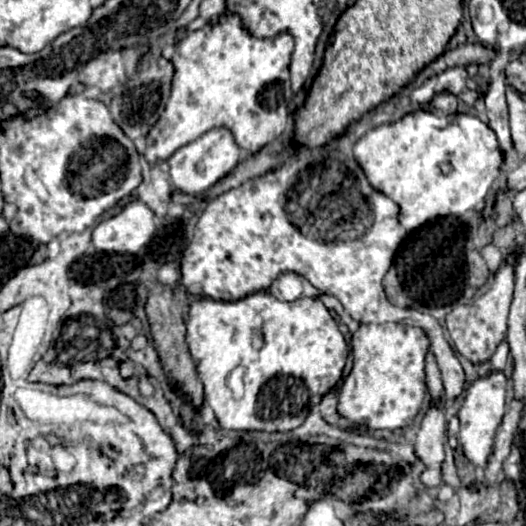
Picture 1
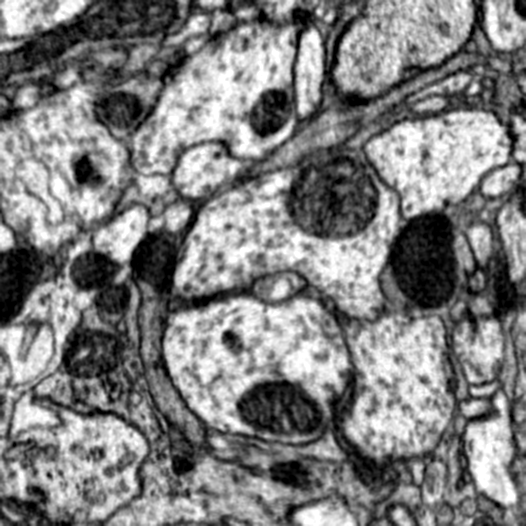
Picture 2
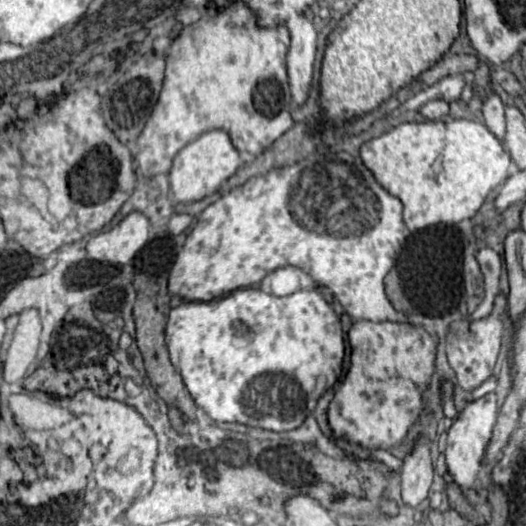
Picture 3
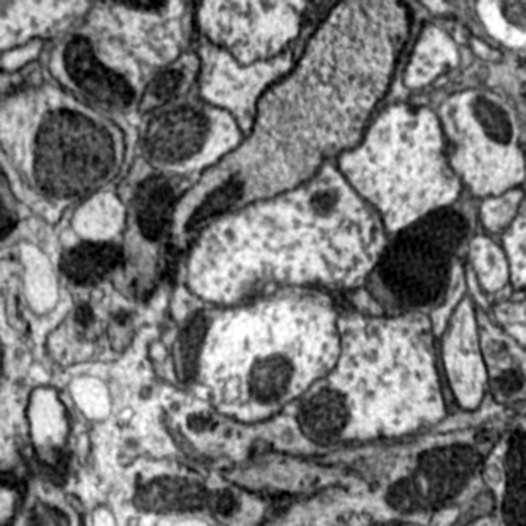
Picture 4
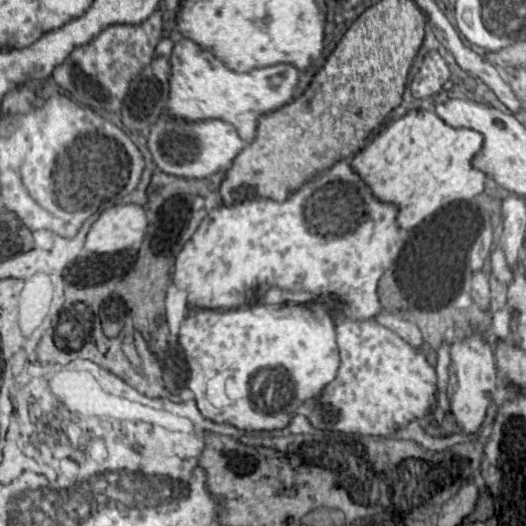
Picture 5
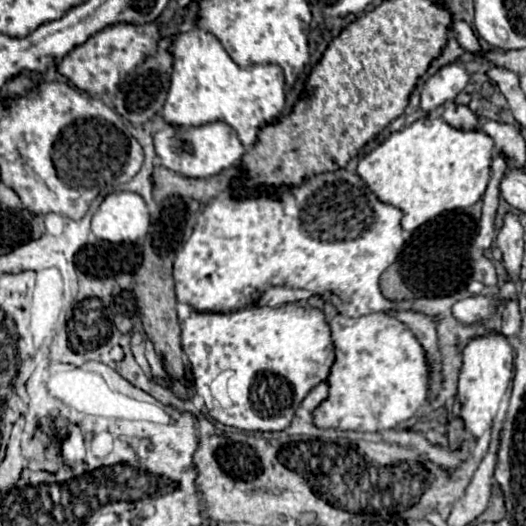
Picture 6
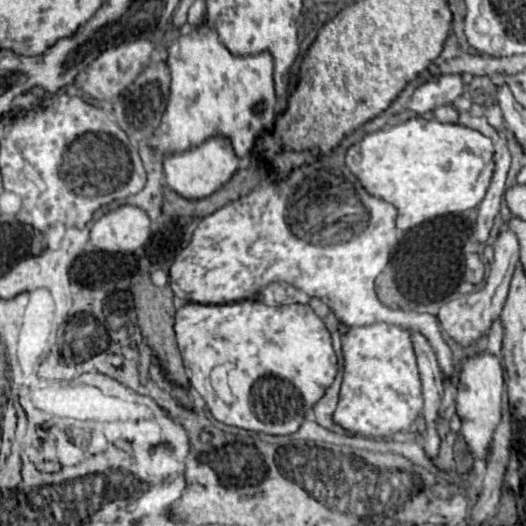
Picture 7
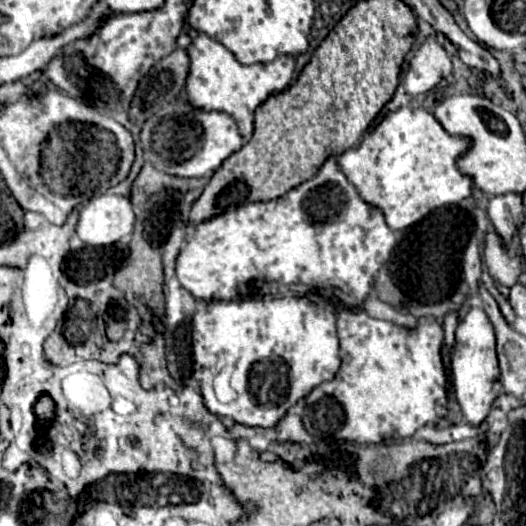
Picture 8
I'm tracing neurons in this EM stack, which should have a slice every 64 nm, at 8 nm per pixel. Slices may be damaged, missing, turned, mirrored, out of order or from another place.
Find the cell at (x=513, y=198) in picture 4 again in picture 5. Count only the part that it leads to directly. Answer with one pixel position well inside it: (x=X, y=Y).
(x=515, y=211)

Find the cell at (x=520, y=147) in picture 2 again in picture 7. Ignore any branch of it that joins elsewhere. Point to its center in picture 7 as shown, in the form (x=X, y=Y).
(x=521, y=120)

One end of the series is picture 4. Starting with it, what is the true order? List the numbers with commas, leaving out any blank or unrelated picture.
4, 8, 5, 6, 7, 1, 3, 2

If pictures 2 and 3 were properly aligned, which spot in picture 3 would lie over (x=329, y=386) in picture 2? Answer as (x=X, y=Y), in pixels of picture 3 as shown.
(x=321, y=376)

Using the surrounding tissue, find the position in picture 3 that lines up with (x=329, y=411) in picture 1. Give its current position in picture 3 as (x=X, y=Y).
(x=325, y=415)

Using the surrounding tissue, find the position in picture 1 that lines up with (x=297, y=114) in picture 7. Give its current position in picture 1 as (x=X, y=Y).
(x=309, y=100)

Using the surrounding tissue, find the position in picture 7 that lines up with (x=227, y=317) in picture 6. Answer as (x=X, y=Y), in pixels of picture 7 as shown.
(x=225, y=308)

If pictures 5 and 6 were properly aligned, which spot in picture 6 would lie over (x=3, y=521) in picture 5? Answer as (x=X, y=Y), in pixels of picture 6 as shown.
(x=2, y=519)

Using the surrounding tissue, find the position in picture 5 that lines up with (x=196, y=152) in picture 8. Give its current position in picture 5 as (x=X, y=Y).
(x=199, y=152)

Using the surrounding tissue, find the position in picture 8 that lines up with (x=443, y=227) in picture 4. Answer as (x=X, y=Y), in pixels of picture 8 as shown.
(x=450, y=223)

